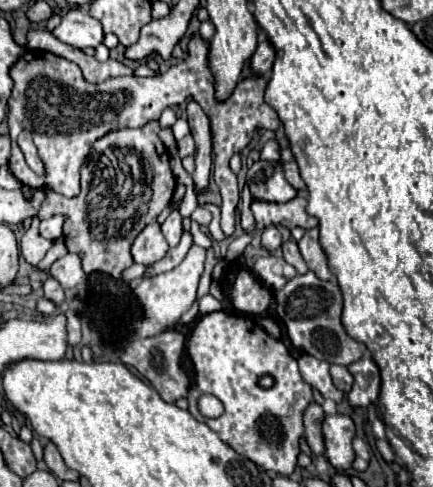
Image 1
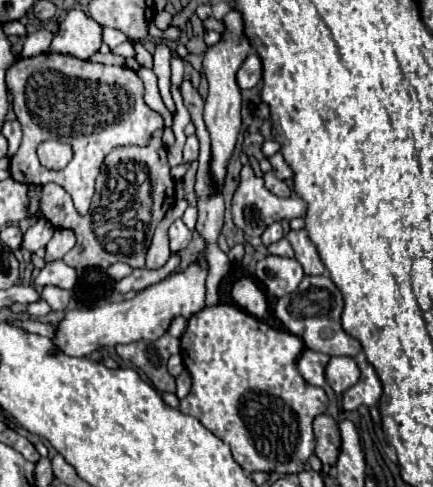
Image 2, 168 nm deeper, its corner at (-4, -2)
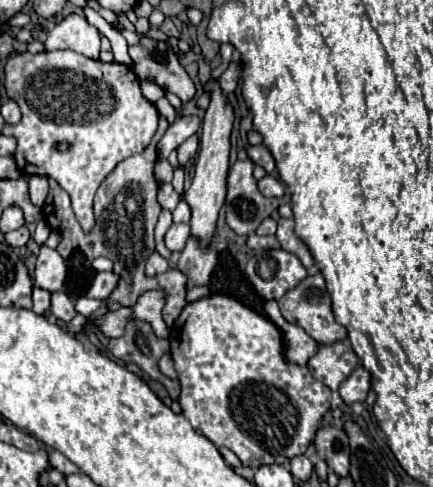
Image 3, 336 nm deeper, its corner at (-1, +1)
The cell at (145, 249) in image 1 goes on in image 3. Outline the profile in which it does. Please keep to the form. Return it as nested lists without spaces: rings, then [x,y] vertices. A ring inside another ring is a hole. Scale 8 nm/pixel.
[[[157,251],[147,259],[147,267],[145,267],[145,273],[151,277],[151,275],[159,275],[159,273],[165,273],[169,267],[167,267],[167,259],[161,257]]]

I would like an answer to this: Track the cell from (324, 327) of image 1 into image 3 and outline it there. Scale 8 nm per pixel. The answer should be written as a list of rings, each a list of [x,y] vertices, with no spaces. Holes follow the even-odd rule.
[[[319,271],[315,275],[307,275],[295,289],[287,291],[277,303],[279,303],[281,315],[289,323],[303,327],[305,333],[309,337],[313,337],[319,345],[333,345],[335,341],[345,341],[347,339],[347,331],[333,317],[333,311],[331,311],[331,295],[329,295],[329,291],[325,287],[325,279],[323,279],[323,275]]]

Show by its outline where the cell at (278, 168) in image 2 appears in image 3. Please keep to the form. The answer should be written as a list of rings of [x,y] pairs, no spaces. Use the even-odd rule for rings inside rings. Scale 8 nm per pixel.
[[[265,145],[251,147],[247,153],[249,153],[249,159],[251,159],[255,165],[263,165],[263,169],[265,169],[267,173],[273,173],[273,171],[275,171],[275,159],[273,159],[271,151],[269,151]]]

